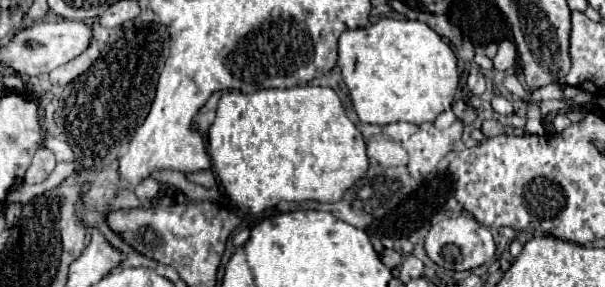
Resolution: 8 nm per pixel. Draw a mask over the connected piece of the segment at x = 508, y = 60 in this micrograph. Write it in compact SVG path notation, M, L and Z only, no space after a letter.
M501 41L499 43L499 51L497 55L493 57L493 63L495 63L495 69L497 71L505 71L516 64L517 49L511 41Z

